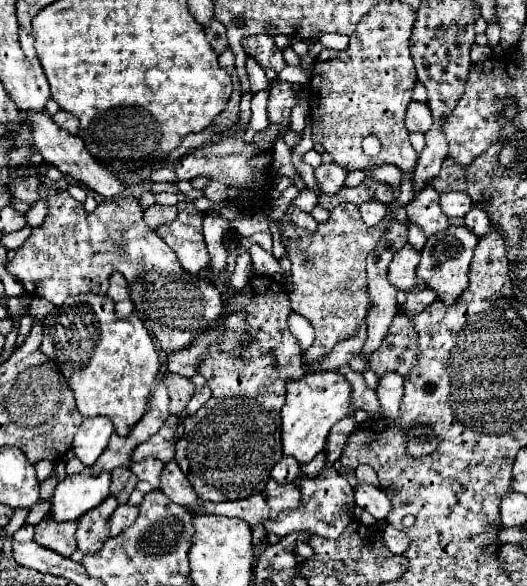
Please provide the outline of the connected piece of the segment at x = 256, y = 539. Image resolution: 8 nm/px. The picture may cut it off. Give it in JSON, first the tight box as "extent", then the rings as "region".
{"extent":[191,494,269,544],"region":[[[253,494],[245,500],[233,500],[233,502],[203,502],[199,508],[191,510],[195,514],[221,514],[221,516],[237,516],[237,518],[243,518],[249,526],[251,526],[251,532],[253,532],[253,544],[261,544],[265,542],[265,528],[263,528],[263,522],[267,520],[269,516],[269,508],[267,508],[267,502],[263,498],[263,494]]]}

